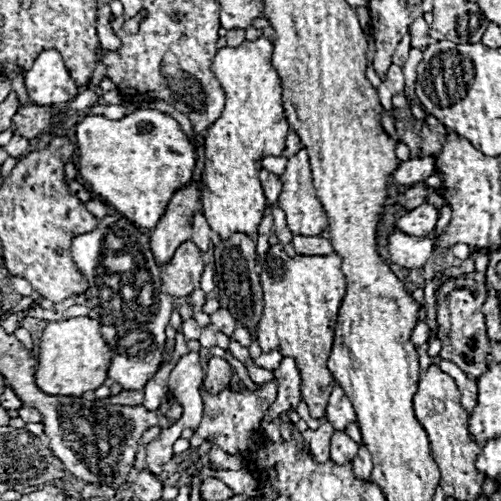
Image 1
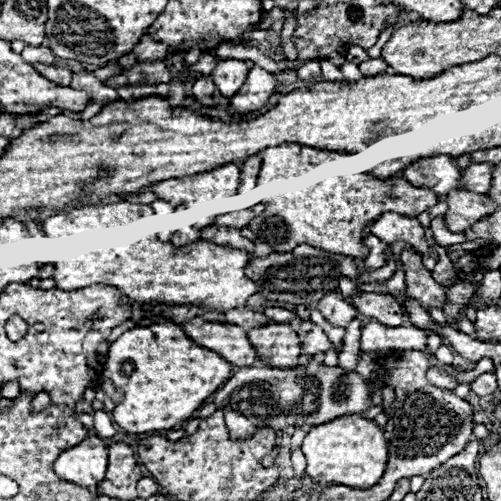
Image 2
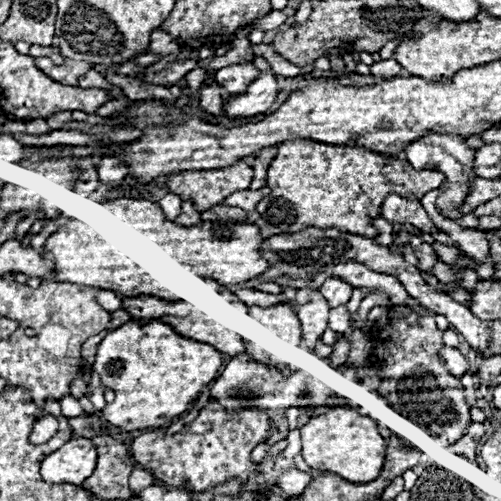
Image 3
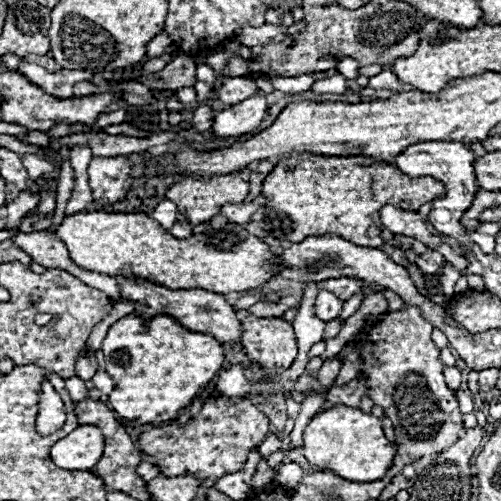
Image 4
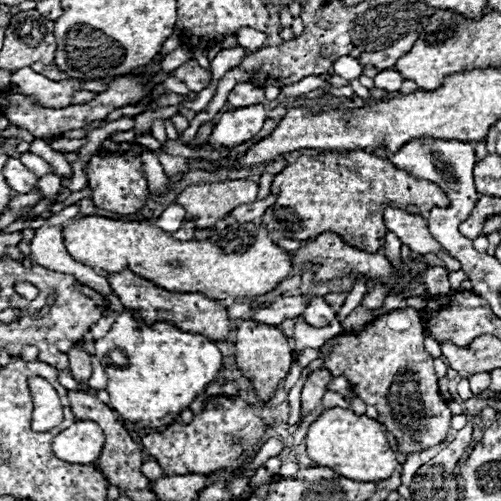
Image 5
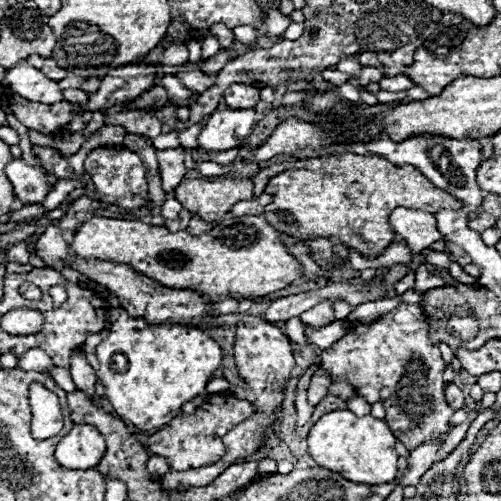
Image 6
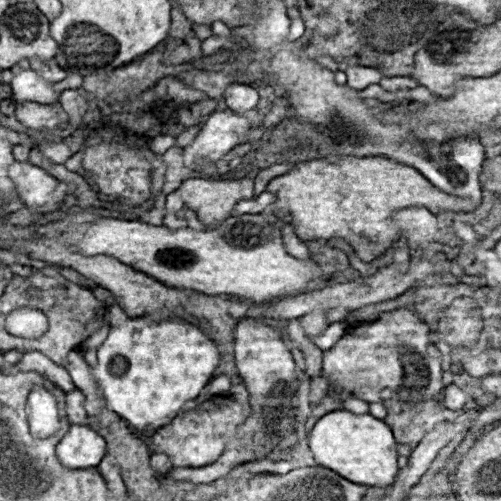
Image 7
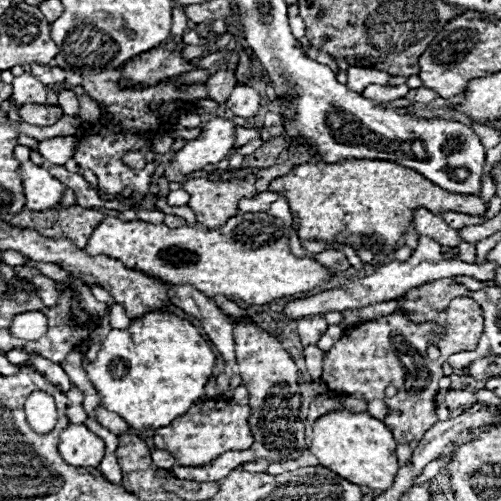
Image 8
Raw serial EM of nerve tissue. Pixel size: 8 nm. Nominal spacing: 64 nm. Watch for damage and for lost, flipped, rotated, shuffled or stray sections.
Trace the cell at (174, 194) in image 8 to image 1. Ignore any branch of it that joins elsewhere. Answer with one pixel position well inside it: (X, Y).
(277, 165)

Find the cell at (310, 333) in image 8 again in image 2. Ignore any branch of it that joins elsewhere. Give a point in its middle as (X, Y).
(332, 307)

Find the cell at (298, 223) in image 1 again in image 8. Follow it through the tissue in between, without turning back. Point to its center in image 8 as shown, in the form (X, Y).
(214, 202)

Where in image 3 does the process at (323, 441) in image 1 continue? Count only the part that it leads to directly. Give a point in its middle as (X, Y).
(482, 191)

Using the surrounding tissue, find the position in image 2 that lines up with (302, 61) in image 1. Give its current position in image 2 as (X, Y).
(66, 187)

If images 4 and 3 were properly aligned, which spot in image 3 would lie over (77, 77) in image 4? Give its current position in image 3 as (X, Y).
(83, 67)

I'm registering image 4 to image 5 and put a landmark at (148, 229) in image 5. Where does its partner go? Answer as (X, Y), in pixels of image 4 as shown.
(145, 225)

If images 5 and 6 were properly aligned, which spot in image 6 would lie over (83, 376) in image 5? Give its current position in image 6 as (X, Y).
(86, 380)

